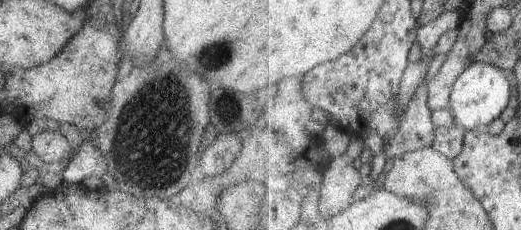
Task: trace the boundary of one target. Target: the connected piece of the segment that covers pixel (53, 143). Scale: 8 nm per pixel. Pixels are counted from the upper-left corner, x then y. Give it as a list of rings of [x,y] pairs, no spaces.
[[[59,130],[37,132],[31,136],[31,149],[44,163],[67,162],[72,157],[69,141]]]

